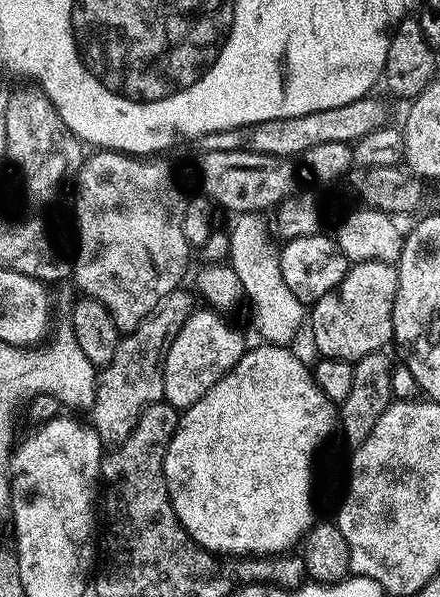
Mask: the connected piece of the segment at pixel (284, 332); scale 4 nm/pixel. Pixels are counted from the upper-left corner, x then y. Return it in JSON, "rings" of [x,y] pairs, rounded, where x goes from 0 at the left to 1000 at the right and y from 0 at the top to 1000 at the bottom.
{"rings":[[[591,353],[545,355],[520,384],[520,442],[543,464],[550,492],[566,501],[575,521],[575,541],[605,575],[659,580],[698,538],[695,513],[655,482],[641,461],[636,432],[611,425],[607,407],[616,402],[609,362]]]}

